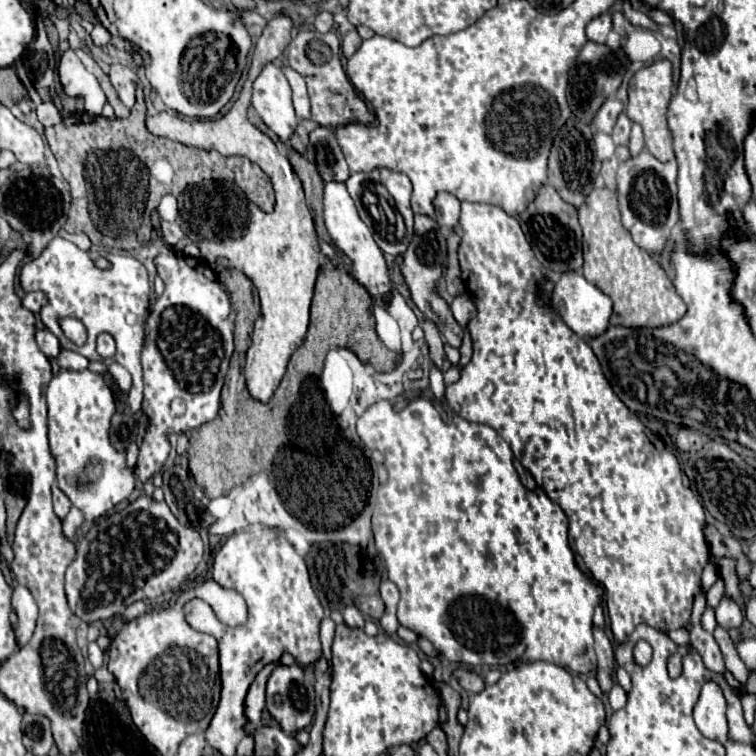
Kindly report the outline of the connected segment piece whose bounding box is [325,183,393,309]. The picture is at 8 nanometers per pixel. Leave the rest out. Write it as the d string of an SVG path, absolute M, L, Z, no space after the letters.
M325 183L325 225L327 225L327 231L333 239L333 243L353 261L351 275L369 291L375 307L387 309L387 305L391 301L391 293L393 293L393 281L389 277L387 261L383 257L383 251L373 241L369 227L357 215L355 203L353 203L351 195L347 193L345 183Z

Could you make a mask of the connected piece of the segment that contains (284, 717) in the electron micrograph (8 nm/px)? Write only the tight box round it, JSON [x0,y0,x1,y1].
[267,667,315,733]

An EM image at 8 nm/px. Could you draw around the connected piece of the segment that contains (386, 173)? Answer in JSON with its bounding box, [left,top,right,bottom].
[379,169,413,237]

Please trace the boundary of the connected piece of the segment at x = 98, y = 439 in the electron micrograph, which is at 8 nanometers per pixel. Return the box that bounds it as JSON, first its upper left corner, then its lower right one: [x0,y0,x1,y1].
[47,369,135,521]

